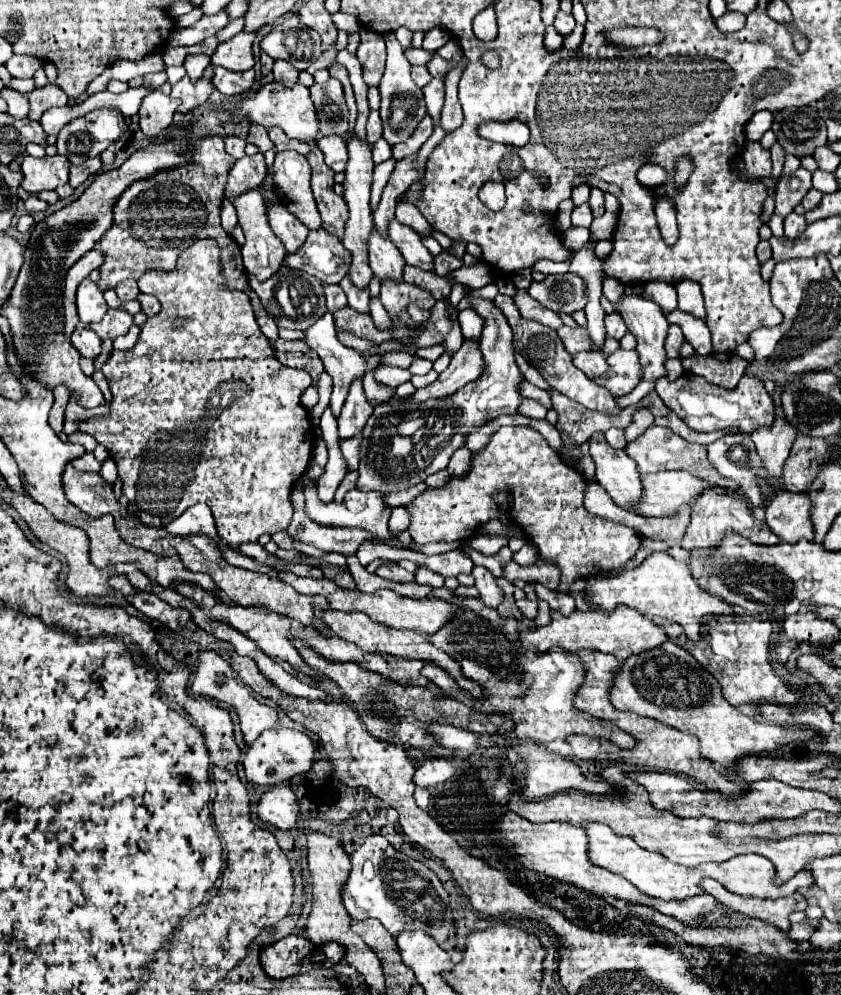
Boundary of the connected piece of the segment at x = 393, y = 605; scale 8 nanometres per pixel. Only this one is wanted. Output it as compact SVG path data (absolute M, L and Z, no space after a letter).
M279 573L279 577L289 583L295 591L299 593L305 593L305 595L321 595L325 597L329 603L331 603L331 609L337 609L337 611L363 611L365 615L369 615L371 619L375 619L377 623L383 623L387 627L395 627L395 629L415 629L415 631L421 631L421 633L427 633L427 635L433 635L435 631L439 631L439 627L443 627L445 623L449 623L459 611L463 611L461 607L455 607L447 601L441 601L441 599L407 599L407 597L401 597L393 591L387 591L387 589L379 589L375 591L373 595L367 595L367 593L361 593L361 591L347 591L347 589L341 589L337 587L333 581L329 579L303 579L303 577L297 577L293 573Z

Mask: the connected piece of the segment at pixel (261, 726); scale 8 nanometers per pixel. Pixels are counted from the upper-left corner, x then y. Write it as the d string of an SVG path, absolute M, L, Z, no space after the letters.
M199 651L197 653L197 671L195 671L195 679L193 679L193 685L191 685L191 691L195 695L201 695L201 697L207 697L207 699L215 699L227 707L233 707L235 713L239 715L241 719L241 731L243 731L243 737L247 743L253 743L261 731L269 729L269 727L277 727L279 721L277 721L277 711L267 707L267 705L261 705L253 693L249 693L249 689L245 685L239 685L237 681L237 675L235 671L231 669L229 663L225 663L221 659L221 655L217 655L215 651Z

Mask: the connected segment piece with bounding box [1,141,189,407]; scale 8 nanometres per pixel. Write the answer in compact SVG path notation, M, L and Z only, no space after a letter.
M171 141L139 149L121 167L97 175L95 181L85 189L85 193L77 201L71 201L67 207L35 223L35 227L31 229L31 239L25 249L25 263L21 267L9 301L1 309L1 315L9 319L15 353L21 365L49 389L57 383L65 383L69 391L77 391L81 395L81 407L99 407L105 401L95 381L81 371L79 351L75 351L75 347L71 347L69 337L63 335L65 275L69 267L87 251L91 251L95 243L101 239L101 235L111 227L113 205L119 199L119 195L127 189L127 185L137 179L147 179L161 169L171 169L181 163L187 163L189 157L183 153L185 149L177 149Z

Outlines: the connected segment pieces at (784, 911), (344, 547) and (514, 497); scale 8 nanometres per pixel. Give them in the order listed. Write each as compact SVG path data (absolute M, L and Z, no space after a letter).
M703 879L701 887L705 889L705 893L713 895L719 903L727 905L731 911L743 913L753 919L761 919L783 931L789 931L789 927L791 927L789 915L793 911L805 911L805 907L807 907L807 901L803 899L801 893L793 893L793 895L779 897L779 899L743 897L743 895L735 895L735 893L723 889L721 883L717 883L715 879Z
M301 491L291 493L291 503L295 507L295 513L293 513L291 525L287 527L287 533L295 541L307 543L307 545L317 547L317 549L321 549L325 553L335 551L335 553L341 553L345 557L351 557L359 549L359 547L353 547L353 545L361 545L363 541L373 537L369 531L337 529L337 527L323 527L319 523L313 523L305 515L305 497Z
M503 426L499 431L495 431L495 435L491 437L491 443L487 447L483 447L483 451L473 453L469 473L465 473L461 477L451 477L447 481L447 485L443 485L443 487L427 487L411 503L405 505L405 509L411 517L409 533L411 533L413 541L421 543L421 545L441 543L441 541L443 543L465 541L471 537L471 533L475 535L479 531L479 527L485 525L489 519L499 519L501 511L493 499L499 491L505 491L511 499L509 507L507 507L509 519L525 531L525 537L537 547L539 557L543 561L555 563L559 567L561 581L559 581L557 591L567 593L577 579L589 579L591 575L597 575L599 571L611 573L611 571L621 569L627 561L633 559L633 555L639 549L639 533L635 533L629 527L623 527L613 521L591 515L583 507L585 489L587 489L587 483L585 483L583 475L577 469L565 465L561 455L555 453L555 449L551 449L547 445L547 441L535 429Z

